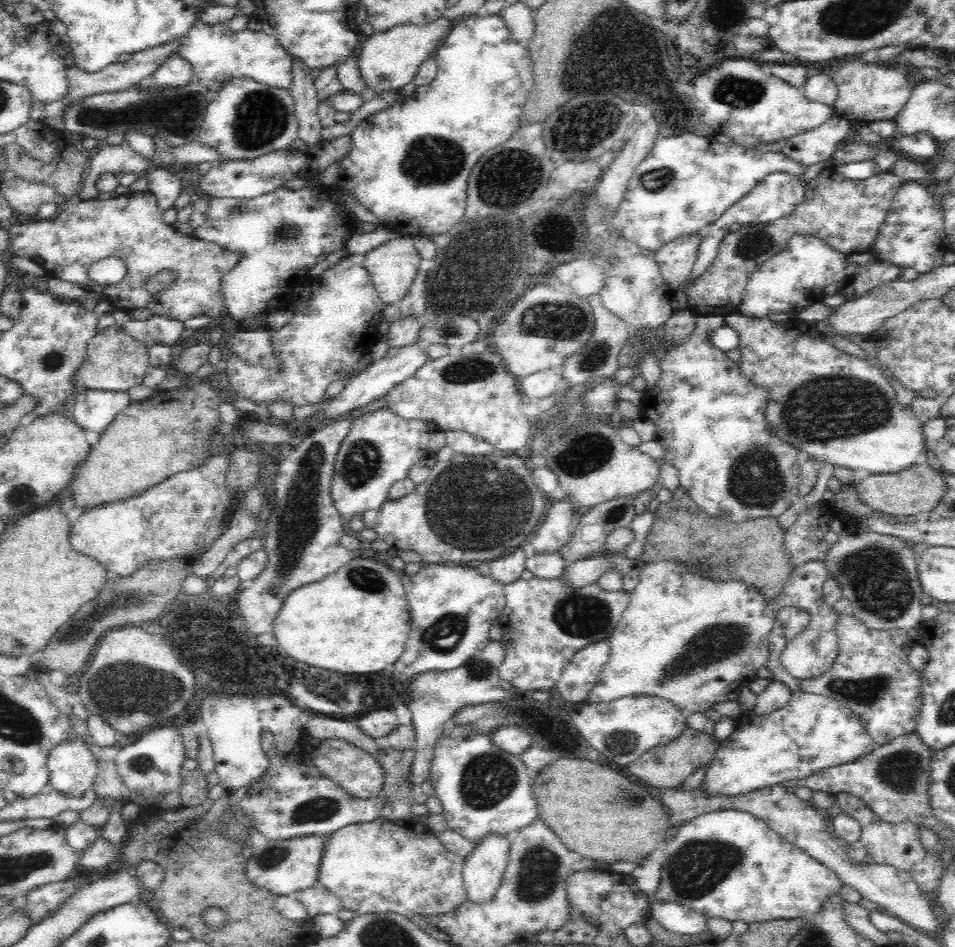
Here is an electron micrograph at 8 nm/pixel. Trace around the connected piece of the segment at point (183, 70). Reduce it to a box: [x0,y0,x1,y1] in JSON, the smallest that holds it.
[140,53,192,87]

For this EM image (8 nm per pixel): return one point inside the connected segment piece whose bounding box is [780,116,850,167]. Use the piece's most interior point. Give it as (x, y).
(815, 146)

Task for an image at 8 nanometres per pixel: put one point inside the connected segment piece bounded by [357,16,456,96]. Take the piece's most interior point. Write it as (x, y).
(388, 61)

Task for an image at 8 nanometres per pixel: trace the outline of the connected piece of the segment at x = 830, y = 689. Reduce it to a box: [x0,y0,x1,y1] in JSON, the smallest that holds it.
[765,607,920,747]

